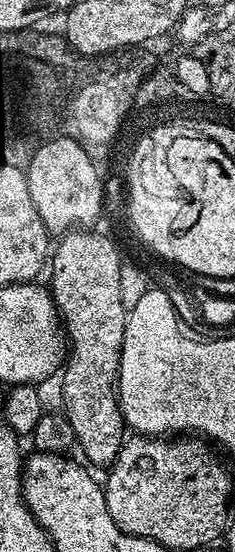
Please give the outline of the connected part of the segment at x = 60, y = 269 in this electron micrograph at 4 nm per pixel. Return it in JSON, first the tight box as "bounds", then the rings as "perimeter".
{"bounds":[47,228,127,468],"perimeter":[[[78,228],[66,233],[58,241],[62,241],[58,246],[56,243],[51,254],[53,275],[47,286],[67,339],[67,357],[60,375],[61,410],[73,429],[76,449],[85,453],[84,461],[90,467],[108,468],[121,451],[121,443],[127,434],[117,399],[127,307],[119,292],[121,254],[111,239],[93,232],[89,228]]]}

